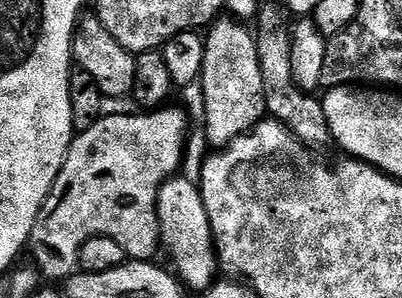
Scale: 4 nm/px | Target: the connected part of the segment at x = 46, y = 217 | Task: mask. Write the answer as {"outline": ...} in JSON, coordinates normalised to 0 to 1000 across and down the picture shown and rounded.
{"outline":[[[403,359],[388,372],[351,372],[321,386],[259,393],[216,440],[192,446],[172,483],[157,560],[82,742],[72,792],[70,846],[82,846],[92,909],[104,933],[152,943],[194,913],[192,872],[206,815],[229,795],[274,795],[306,829],[313,866],[333,876],[378,879],[391,836],[403,832],[396,775],[391,671],[405,614],[453,564],[460,527],[463,463],[470,456],[473,406],[463,369],[450,359]]]}

